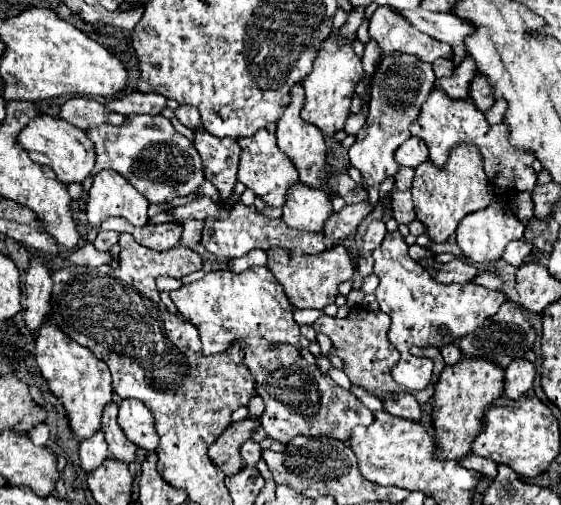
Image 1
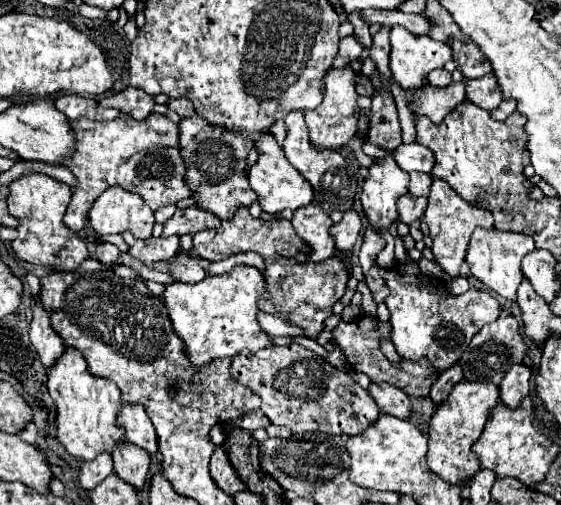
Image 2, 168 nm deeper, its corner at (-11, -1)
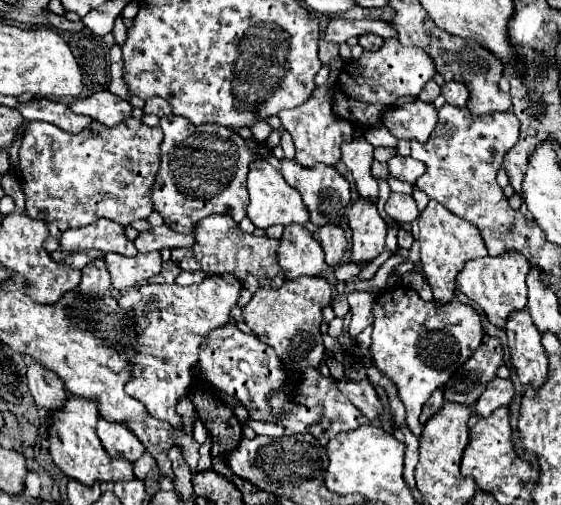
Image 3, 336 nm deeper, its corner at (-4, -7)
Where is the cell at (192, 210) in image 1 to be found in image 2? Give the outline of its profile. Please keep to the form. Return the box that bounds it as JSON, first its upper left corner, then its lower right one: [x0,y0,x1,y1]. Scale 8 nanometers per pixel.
[162,207,222,237]

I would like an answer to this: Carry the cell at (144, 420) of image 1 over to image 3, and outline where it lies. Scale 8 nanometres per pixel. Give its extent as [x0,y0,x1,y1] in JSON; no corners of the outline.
[97,419,145,463]

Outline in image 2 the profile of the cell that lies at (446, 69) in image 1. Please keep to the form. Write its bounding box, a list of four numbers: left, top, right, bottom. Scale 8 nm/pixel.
[428,69,452,87]

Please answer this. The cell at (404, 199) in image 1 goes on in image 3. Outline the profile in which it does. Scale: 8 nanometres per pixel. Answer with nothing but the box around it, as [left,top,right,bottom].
[385,193,419,223]

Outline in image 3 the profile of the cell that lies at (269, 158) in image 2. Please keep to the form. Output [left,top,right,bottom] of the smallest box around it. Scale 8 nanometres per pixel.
[247,159,309,229]

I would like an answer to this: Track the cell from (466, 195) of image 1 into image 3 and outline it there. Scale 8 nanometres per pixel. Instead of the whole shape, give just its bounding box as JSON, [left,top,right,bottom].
[419,201,487,305]

